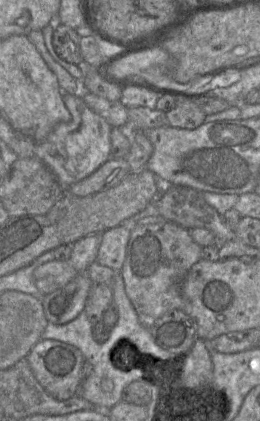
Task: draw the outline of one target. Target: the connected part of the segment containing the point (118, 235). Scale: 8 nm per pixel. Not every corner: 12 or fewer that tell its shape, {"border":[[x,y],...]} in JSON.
{"border":[[128,225],[102,232],[96,262],[120,272]]}

